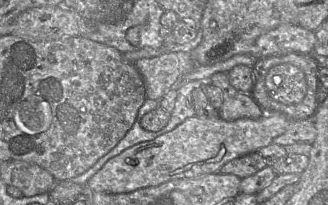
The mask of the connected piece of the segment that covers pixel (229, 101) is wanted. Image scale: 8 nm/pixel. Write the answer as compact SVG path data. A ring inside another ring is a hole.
M217 72L210 78L211 84L223 91L223 105L219 109L219 116L225 121L240 118L259 119L265 115L253 92L243 93L236 90L229 82L228 73Z

